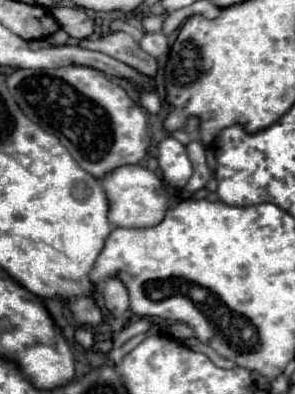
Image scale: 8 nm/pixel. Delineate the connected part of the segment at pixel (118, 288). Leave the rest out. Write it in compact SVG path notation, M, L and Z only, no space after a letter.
M113 276L105 280L105 284L101 286L101 292L105 296L105 306L113 316L121 316L129 308L129 294L125 284L119 278Z

